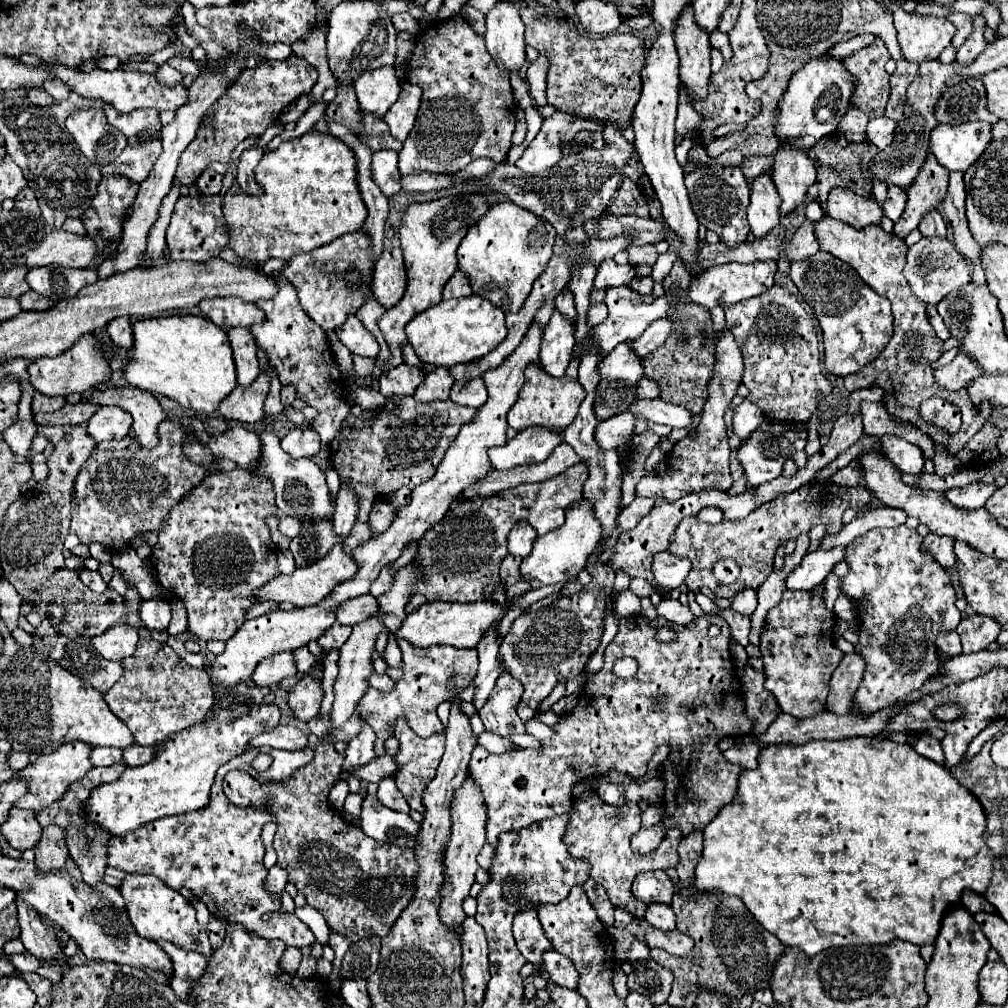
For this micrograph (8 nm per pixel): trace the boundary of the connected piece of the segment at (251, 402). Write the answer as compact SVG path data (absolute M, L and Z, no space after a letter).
M260 373L248 389L236 387L228 397L224 397L224 401L220 401L218 411L226 421L236 419L244 423L256 423L258 419L264 417L262 405L264 405L268 387L270 387L268 373Z

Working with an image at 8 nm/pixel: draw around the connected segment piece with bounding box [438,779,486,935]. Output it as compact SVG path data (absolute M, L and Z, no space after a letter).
M466 779L464 785L454 793L454 801L452 801L452 835L450 835L450 843L448 843L448 851L446 851L446 881L440 887L440 921L456 935L456 929L460 927L460 923L466 919L466 913L462 911L462 901L468 897L470 887L474 883L474 873L478 871L478 863L476 857L482 849L482 845L486 843L486 805L484 799L480 795L478 785L472 779Z

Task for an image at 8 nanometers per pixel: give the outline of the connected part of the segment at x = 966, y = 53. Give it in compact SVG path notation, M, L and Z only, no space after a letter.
M974 15L974 23L972 25L974 25L972 35L964 41L964 45L956 53L956 59L960 63L968 63L968 61L976 59L984 51L984 47L986 47L986 39L984 39L986 19L984 19L984 15Z

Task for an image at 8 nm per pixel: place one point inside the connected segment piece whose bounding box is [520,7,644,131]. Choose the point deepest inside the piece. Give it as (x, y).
(599, 77)

